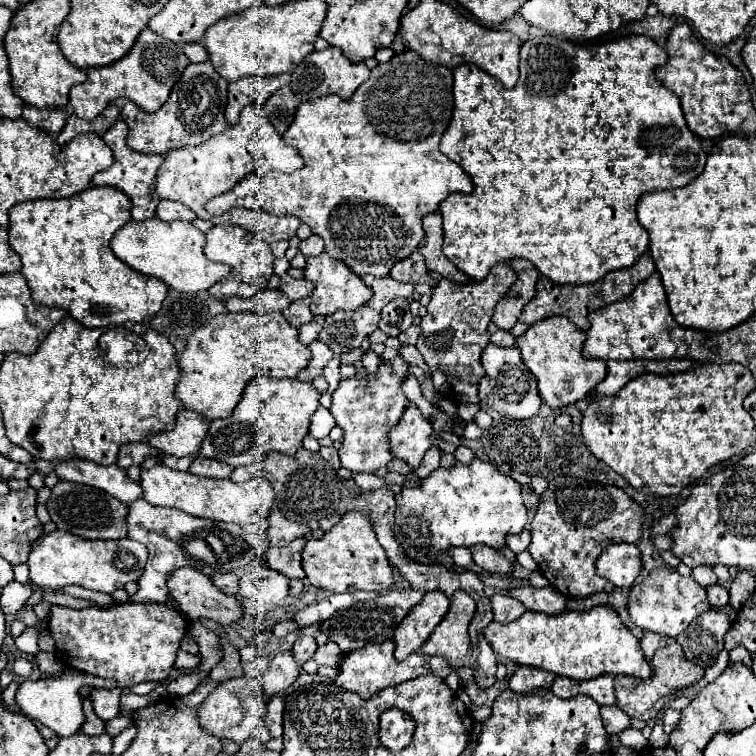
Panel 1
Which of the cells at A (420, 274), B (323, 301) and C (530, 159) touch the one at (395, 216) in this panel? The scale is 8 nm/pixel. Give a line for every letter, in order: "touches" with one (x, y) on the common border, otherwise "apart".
A: touches (399, 260)
B: touches (343, 263)
C: touches (447, 155)

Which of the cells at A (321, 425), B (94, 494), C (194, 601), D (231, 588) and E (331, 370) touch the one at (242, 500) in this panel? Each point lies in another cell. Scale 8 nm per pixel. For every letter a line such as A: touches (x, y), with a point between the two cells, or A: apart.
A: apart
B: apart
C: apart
D: apart
E: apart

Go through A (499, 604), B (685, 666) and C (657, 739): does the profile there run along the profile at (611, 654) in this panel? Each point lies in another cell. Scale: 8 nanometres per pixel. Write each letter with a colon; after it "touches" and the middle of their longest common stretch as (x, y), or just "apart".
A: touches (511, 620)
B: touches (647, 663)
C: apart

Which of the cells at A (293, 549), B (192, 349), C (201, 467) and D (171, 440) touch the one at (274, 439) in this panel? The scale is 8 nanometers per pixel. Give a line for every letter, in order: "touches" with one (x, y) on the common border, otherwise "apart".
A: apart
B: touches (244, 389)
C: touches (217, 459)
D: touches (204, 437)

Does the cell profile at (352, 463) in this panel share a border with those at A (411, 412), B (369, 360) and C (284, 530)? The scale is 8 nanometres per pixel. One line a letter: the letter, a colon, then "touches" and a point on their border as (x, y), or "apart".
A: touches (391, 429)
B: touches (377, 372)
C: apart

